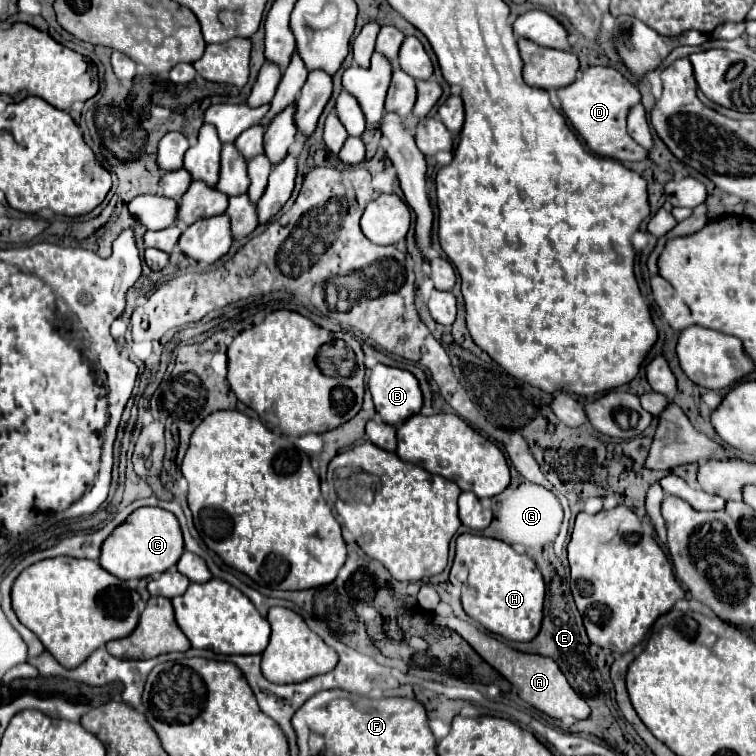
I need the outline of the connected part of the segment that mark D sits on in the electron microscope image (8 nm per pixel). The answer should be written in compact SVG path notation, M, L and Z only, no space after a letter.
M601 65L589 67L575 83L557 89L557 95L561 99L563 115L571 121L575 131L595 155L617 161L645 161L649 157L647 149L639 147L627 133L627 111L641 101L641 93L637 85L633 85L617 69Z

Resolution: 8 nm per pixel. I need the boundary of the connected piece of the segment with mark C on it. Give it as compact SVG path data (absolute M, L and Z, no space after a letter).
M141 507L105 539L101 547L101 565L119 579L143 579L173 567L183 551L183 535L175 515L159 507Z

